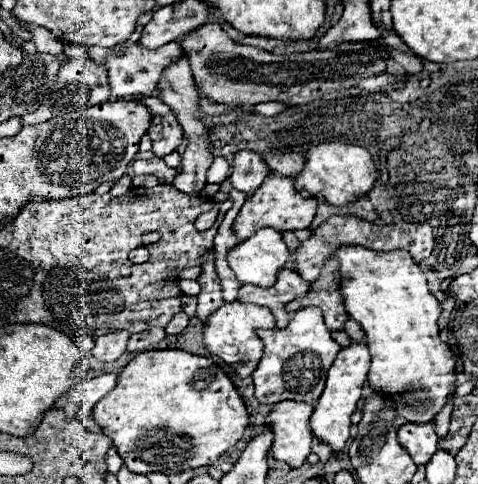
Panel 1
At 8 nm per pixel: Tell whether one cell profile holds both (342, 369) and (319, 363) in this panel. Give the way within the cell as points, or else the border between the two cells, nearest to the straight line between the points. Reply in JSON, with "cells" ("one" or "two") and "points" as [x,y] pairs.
{"cells":"two","points":[[314,404],[316,404],[324,390],[328,369],[334,364],[341,347]]}

